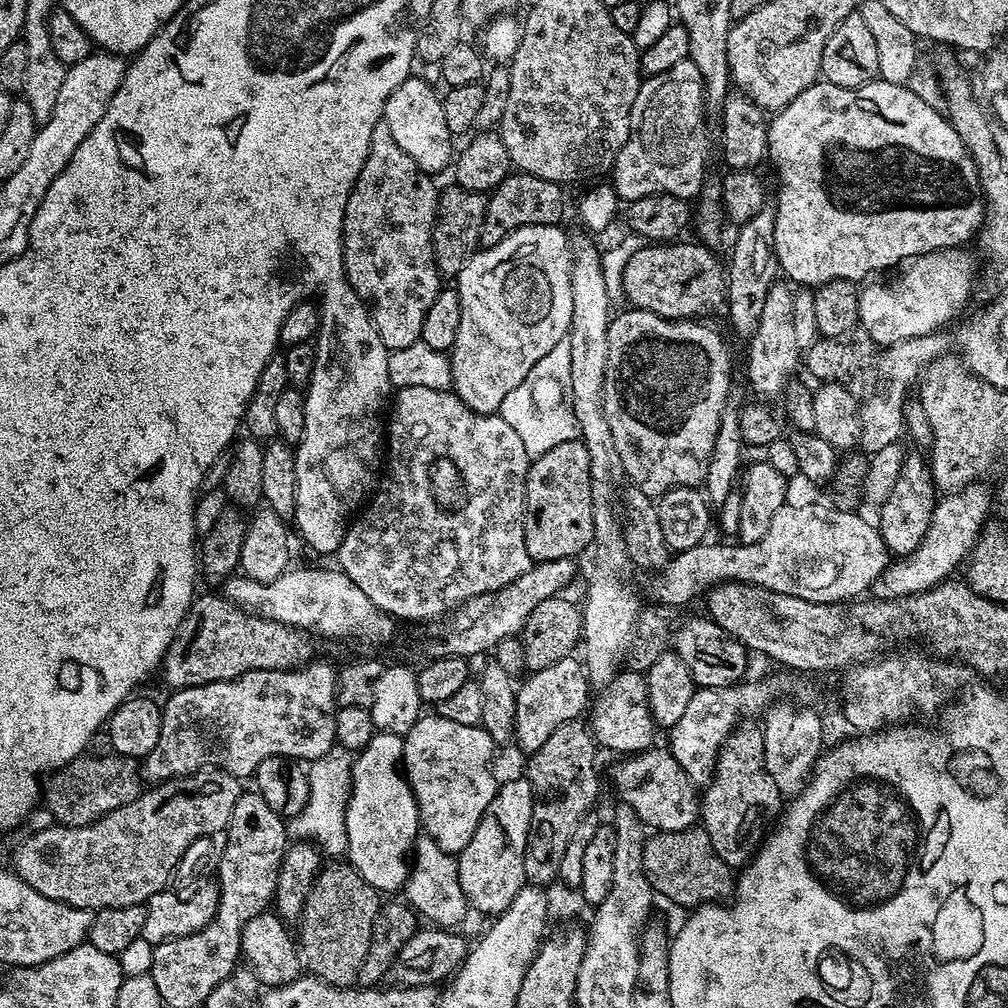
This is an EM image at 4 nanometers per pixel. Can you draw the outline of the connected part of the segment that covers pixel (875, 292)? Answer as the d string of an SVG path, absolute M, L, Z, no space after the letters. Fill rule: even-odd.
M957 246L955 248L941 248L938 252L927 252L924 256L917 256L903 269L905 270L901 276L896 276L893 278L889 284L868 284L865 283L863 287L860 288L860 297L858 298L858 318L860 319L859 327L864 328L864 332L873 340L874 343L880 344L879 346L887 346L889 344L897 344L903 340L909 340L910 338L918 338L919 336L931 336L937 330L943 326L947 320L952 319L956 311L963 306L968 300L968 291L972 288L972 256L963 247Z

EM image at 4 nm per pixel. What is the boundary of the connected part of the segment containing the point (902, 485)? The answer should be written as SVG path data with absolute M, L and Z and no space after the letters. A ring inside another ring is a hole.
M905 455L901 466L901 473L894 483L894 488L886 498L884 504L878 508L880 520L878 527L880 537L885 542L888 551L897 557L910 556L922 542L926 530L932 521L932 512L936 508L938 489L932 480L932 470L927 459L920 456Z

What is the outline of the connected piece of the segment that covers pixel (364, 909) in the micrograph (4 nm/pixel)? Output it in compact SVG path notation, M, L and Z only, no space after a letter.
M332 863L312 883L298 921L298 944L303 955L312 959L306 964L311 975L333 984L335 988L348 990L356 984L366 950L370 950L370 930L374 930L374 918L380 909L382 896L364 881L351 863Z

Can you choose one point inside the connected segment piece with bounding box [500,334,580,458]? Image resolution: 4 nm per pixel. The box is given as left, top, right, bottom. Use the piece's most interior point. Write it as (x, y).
(540, 408)

